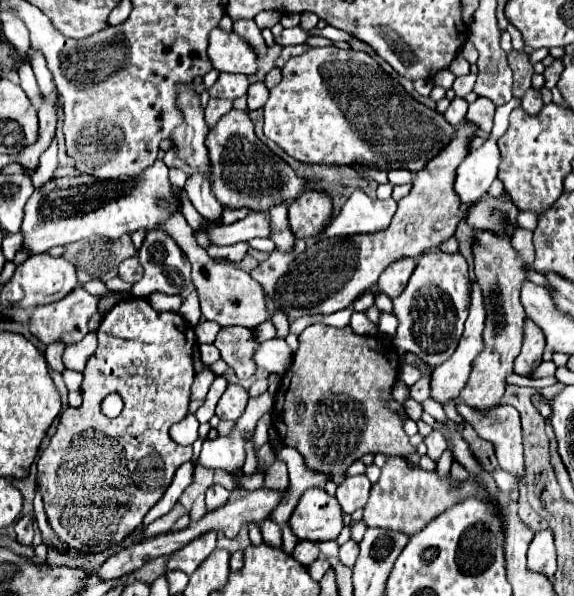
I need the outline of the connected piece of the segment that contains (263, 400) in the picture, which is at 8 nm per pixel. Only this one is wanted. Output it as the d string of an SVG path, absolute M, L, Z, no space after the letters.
M264 393L256 399L250 397L250 403L244 411L244 415L236 421L234 429L226 437L206 439L200 453L200 463L210 469L224 469L224 471L240 471L240 467L246 461L246 449L244 443L252 439L256 421L270 413L274 405L274 397L270 393Z

